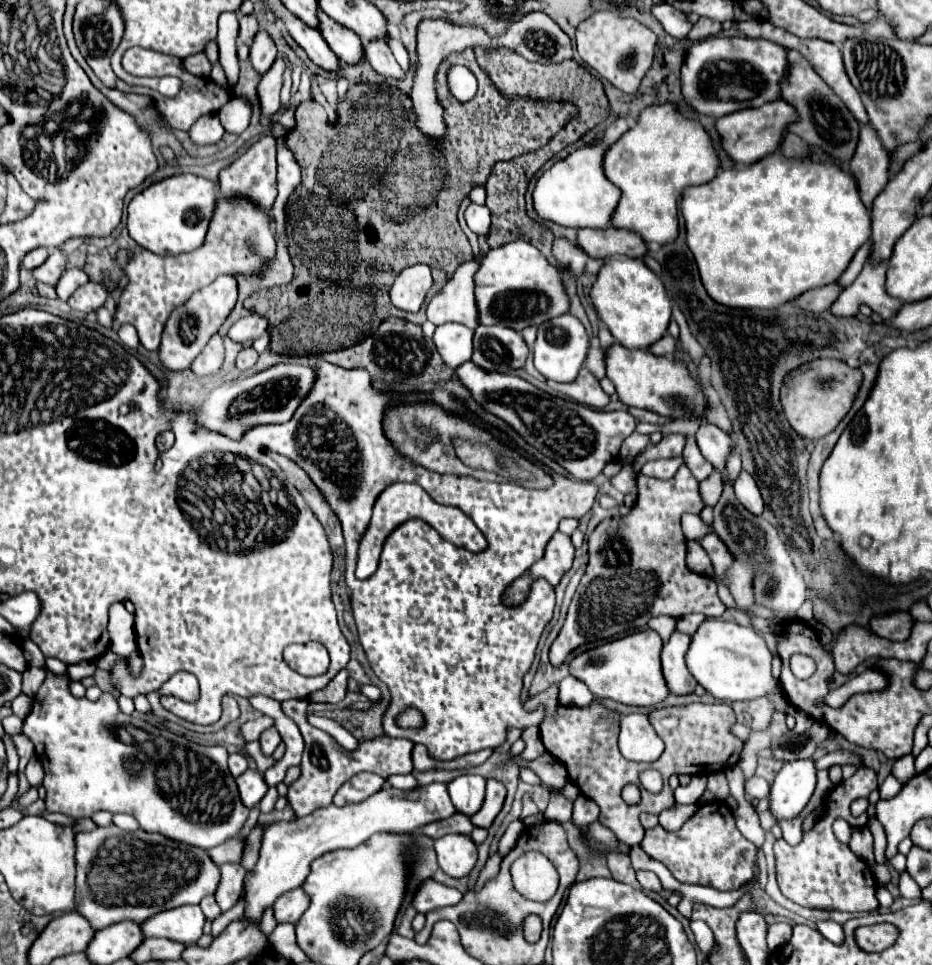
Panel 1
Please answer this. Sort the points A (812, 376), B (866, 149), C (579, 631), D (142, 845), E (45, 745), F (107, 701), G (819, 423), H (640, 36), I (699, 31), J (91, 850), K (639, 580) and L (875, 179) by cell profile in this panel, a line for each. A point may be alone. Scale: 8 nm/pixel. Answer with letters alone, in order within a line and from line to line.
A G
B L
C K
D J
E F
H
I

